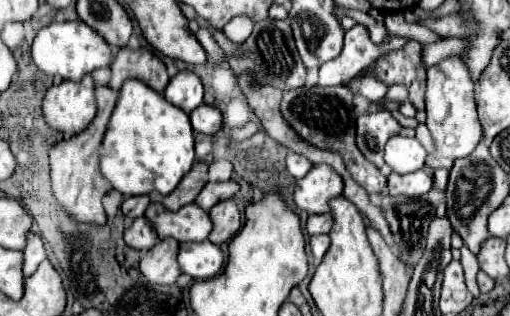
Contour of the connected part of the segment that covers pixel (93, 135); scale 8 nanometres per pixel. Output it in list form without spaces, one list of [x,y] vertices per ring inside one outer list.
[[[97,87],[95,97],[97,97],[97,115],[95,115],[93,123],[79,135],[75,135],[71,139],[63,139],[51,149],[51,181],[53,181],[53,193],[55,193],[57,201],[63,205],[63,209],[69,215],[73,215],[75,221],[103,225],[107,215],[103,211],[101,199],[111,189],[111,185],[99,173],[99,157],[101,157],[99,149],[103,143],[103,135],[105,135],[109,117],[117,105],[119,91],[113,91],[111,87]]]

